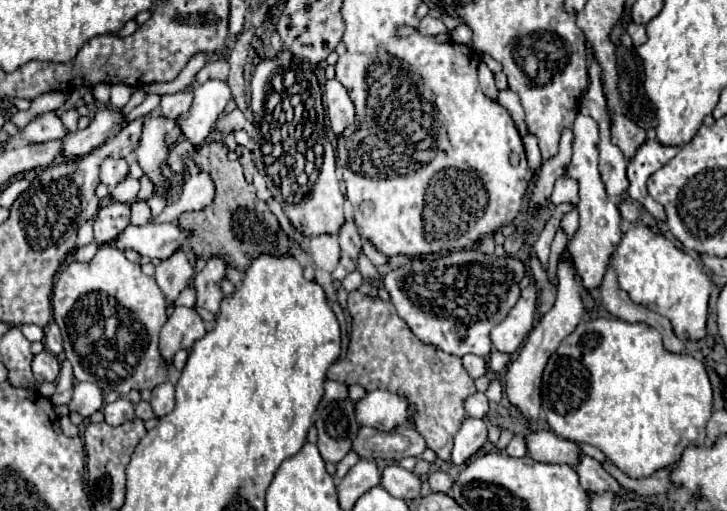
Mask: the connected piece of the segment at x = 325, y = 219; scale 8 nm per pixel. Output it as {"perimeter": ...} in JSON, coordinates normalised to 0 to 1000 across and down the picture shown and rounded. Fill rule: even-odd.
{"perimeter":[[[451,278],[446,286],[443,301],[443,325],[437,333],[437,348],[429,360],[429,368],[415,384],[410,399],[393,399],[391,403],[393,423],[402,431],[402,438],[418,458],[418,462],[437,462],[437,458],[462,458],[473,434],[473,384],[468,372],[468,356],[459,341],[459,290]]]}

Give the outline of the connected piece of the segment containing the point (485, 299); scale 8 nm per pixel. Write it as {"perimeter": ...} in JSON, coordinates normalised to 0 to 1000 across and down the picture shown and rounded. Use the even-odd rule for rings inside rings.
{"perimeter":[[[627,489],[605,505],[567,505],[528,540],[547,618],[583,673],[635,701],[638,693],[671,697],[674,646],[691,630],[715,583],[715,548],[724,521],[707,501],[671,501],[657,489]]]}

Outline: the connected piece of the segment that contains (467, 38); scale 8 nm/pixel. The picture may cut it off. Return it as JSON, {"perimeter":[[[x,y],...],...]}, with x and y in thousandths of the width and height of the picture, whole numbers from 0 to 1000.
{"perimeter":[[[640,45],[631,49],[622,61],[622,78],[627,84],[648,90],[649,88],[648,57]]]}

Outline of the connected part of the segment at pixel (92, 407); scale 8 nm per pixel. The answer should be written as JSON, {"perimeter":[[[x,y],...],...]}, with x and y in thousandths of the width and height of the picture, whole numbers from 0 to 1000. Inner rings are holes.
{"perimeter":[[[107,748],[102,755],[102,775],[99,787],[94,791],[99,806],[107,806],[116,818],[121,818],[140,795],[143,795],[143,775],[135,755],[127,755],[127,748]]]}

